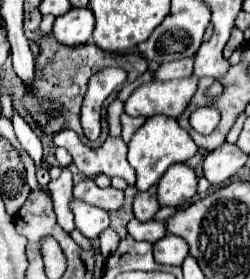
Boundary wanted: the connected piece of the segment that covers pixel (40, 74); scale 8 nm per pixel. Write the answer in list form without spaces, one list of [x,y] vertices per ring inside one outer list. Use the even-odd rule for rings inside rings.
[[[47,35],[41,43],[41,53],[35,59],[35,85],[33,85],[33,95],[27,95],[23,99],[25,107],[29,109],[31,117],[35,123],[45,131],[45,133],[59,133],[61,129],[73,129],[77,131],[83,143],[91,148],[101,146],[108,137],[108,125],[106,121],[107,106],[114,101],[115,93],[111,94],[102,107],[102,130],[100,137],[95,141],[90,141],[83,136],[81,125],[79,125],[79,107],[87,89],[87,81],[93,73],[97,73],[103,67],[123,67],[129,73],[129,81],[135,81],[139,75],[147,71],[147,61],[137,55],[137,53],[103,53],[93,43],[87,45],[77,45],[77,47],[67,47],[59,43],[53,35]]]

